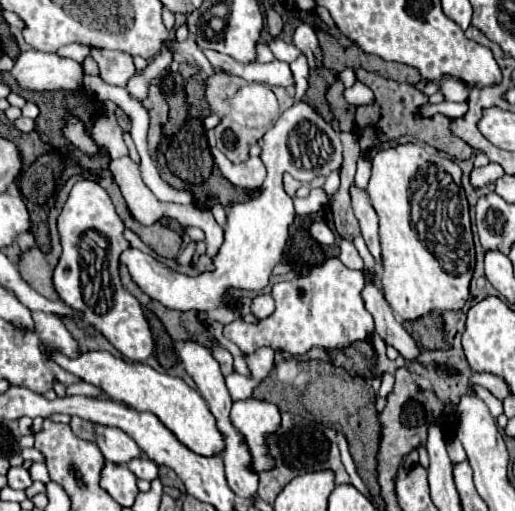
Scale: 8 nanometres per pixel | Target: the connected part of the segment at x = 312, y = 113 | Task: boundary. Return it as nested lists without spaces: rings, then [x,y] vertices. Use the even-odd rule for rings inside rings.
[[[300,100],[300,102],[292,104],[290,108],[286,108],[280,114],[280,118],[276,120],[276,124],[264,134],[260,160],[264,162],[264,166],[268,170],[266,184],[260,188],[260,194],[256,198],[229,207],[226,228],[224,228],[224,244],[222,244],[218,256],[214,258],[216,272],[200,274],[200,276],[186,276],[180,272],[172,272],[160,260],[156,260],[150,254],[144,254],[136,248],[130,248],[122,254],[120,262],[128,266],[134,282],[150,298],[158,300],[160,304],[164,304],[166,308],[172,308],[172,310],[200,310],[208,316],[208,320],[214,320],[214,322],[220,322],[222,326],[226,326],[226,324],[234,322],[236,318],[242,318],[236,310],[228,310],[226,304],[222,302],[226,288],[258,290],[260,292],[264,286],[268,286],[268,278],[270,278],[272,268],[282,260],[282,254],[284,254],[284,248],[288,242],[288,228],[294,220],[294,206],[290,206],[290,196],[282,190],[282,174],[286,170],[290,170],[290,174],[296,174],[298,180],[310,180],[318,174],[330,174],[332,170],[340,168],[340,164],[342,164],[342,143],[339,134],[332,130],[332,126],[326,124],[324,118],[308,102]],[[304,120],[310,120],[320,130],[324,130],[334,146],[332,160],[326,166],[322,166],[320,170],[310,170],[310,172],[298,170],[294,166],[294,158],[292,158],[290,148],[288,148],[288,134],[294,130],[294,126],[298,122],[304,122]]]

